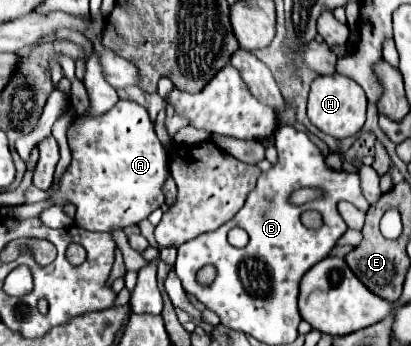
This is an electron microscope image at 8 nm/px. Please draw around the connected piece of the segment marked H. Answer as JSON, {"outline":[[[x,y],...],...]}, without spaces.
{"outline":[[[342,74],[318,76],[310,86],[310,96],[308,96],[310,122],[324,134],[334,136],[338,140],[350,138],[362,130],[362,126],[366,122],[366,106],[368,106],[368,100],[366,100],[362,86],[358,86],[354,80],[350,80]]]}

